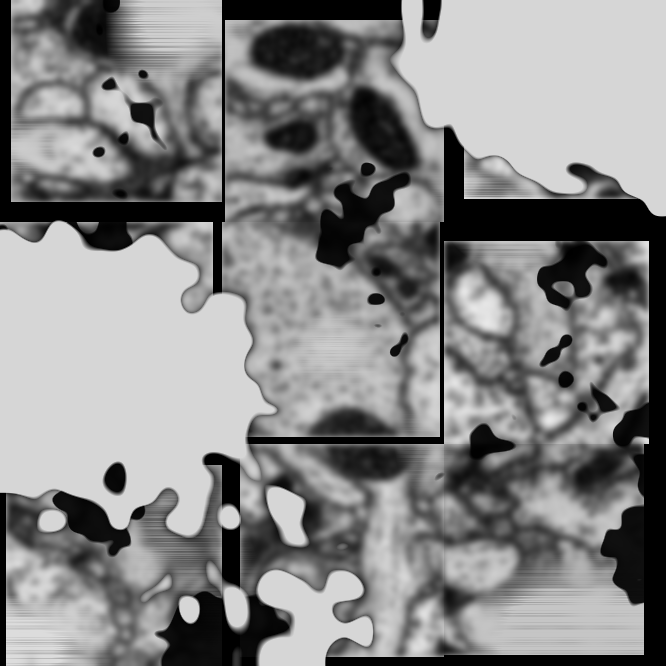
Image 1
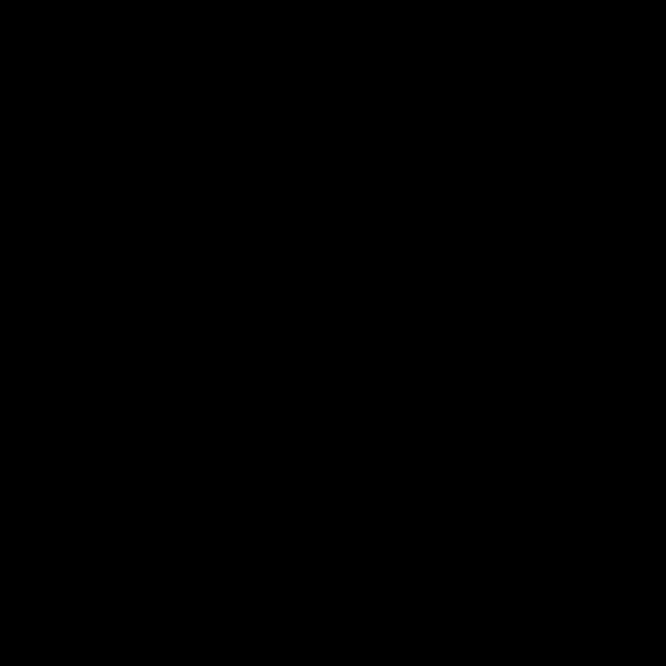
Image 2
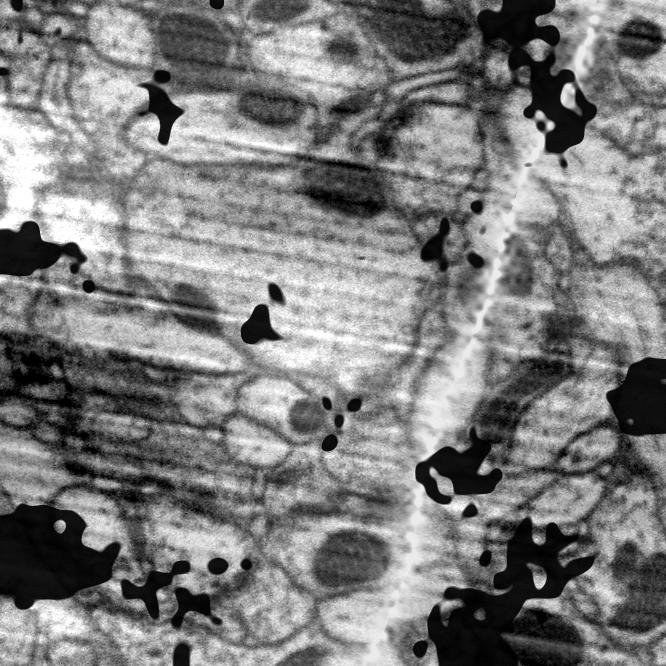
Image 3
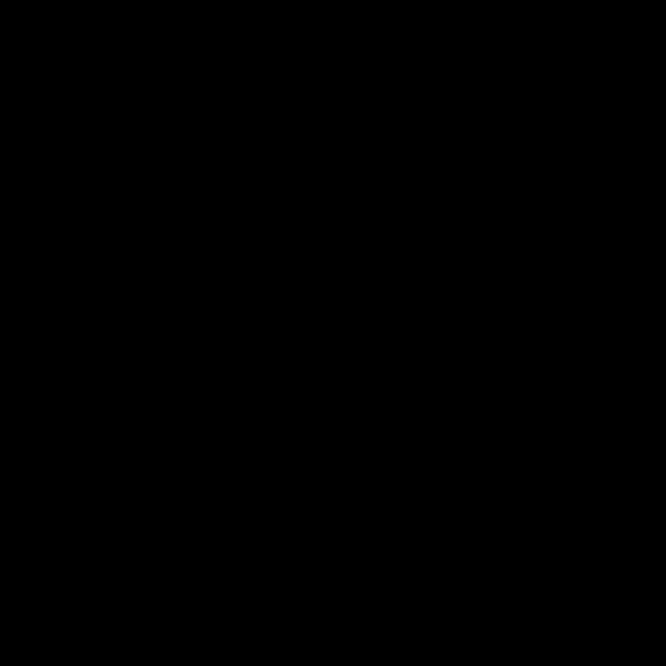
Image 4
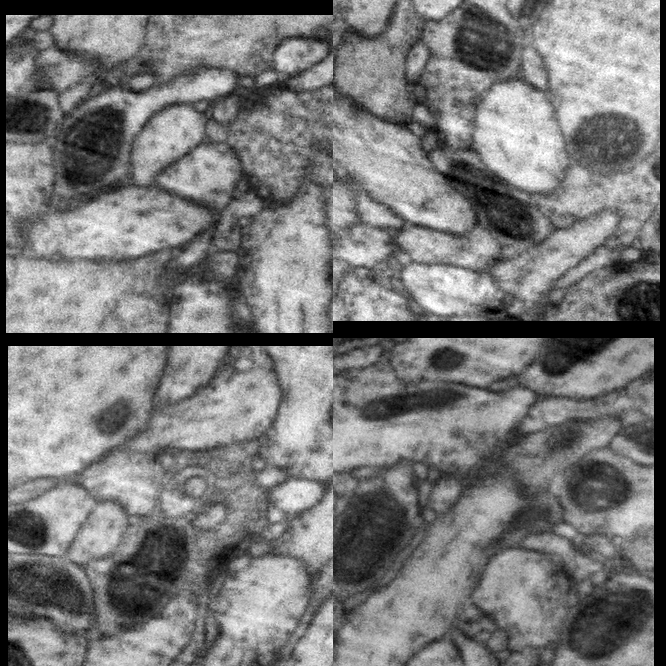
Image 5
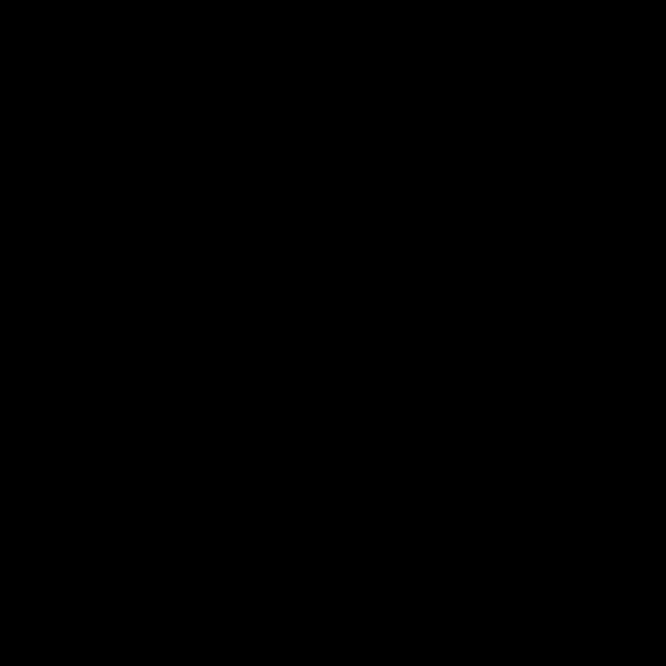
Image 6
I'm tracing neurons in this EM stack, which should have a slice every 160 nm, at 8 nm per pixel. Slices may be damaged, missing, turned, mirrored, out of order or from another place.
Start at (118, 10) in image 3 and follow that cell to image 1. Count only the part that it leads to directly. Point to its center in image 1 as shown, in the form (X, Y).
(118, 101)

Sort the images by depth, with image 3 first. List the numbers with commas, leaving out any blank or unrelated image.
3, 5, 1

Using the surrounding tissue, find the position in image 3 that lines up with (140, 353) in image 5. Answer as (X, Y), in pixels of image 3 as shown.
(173, 264)

